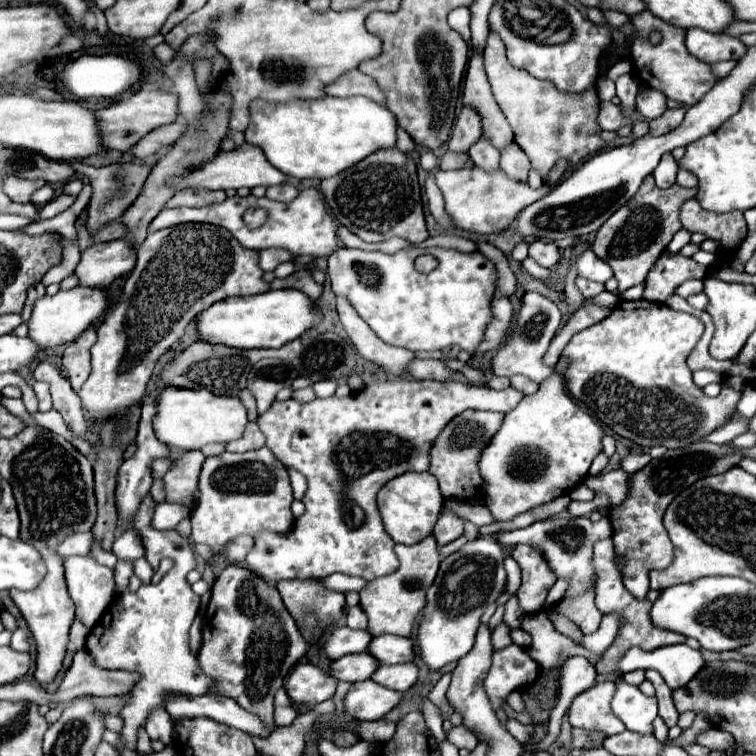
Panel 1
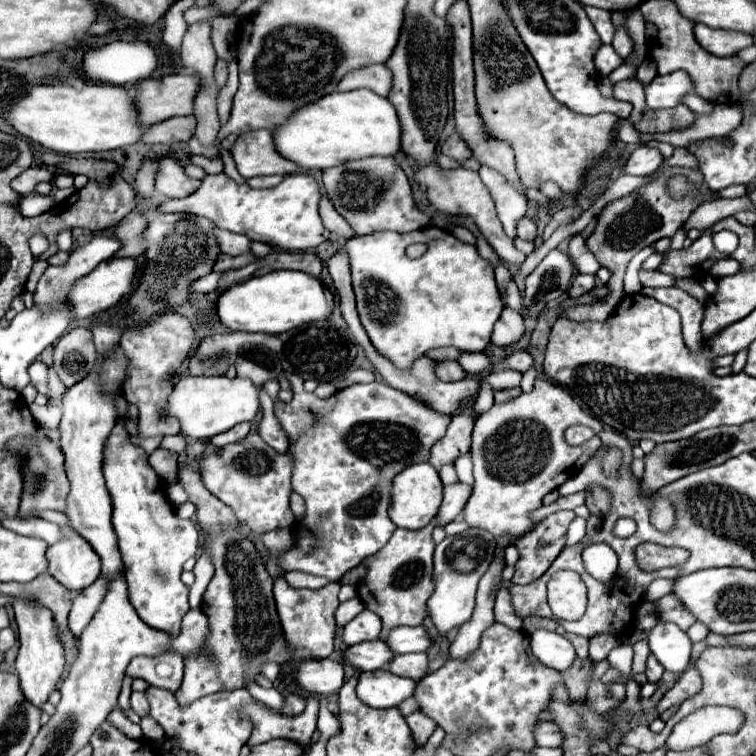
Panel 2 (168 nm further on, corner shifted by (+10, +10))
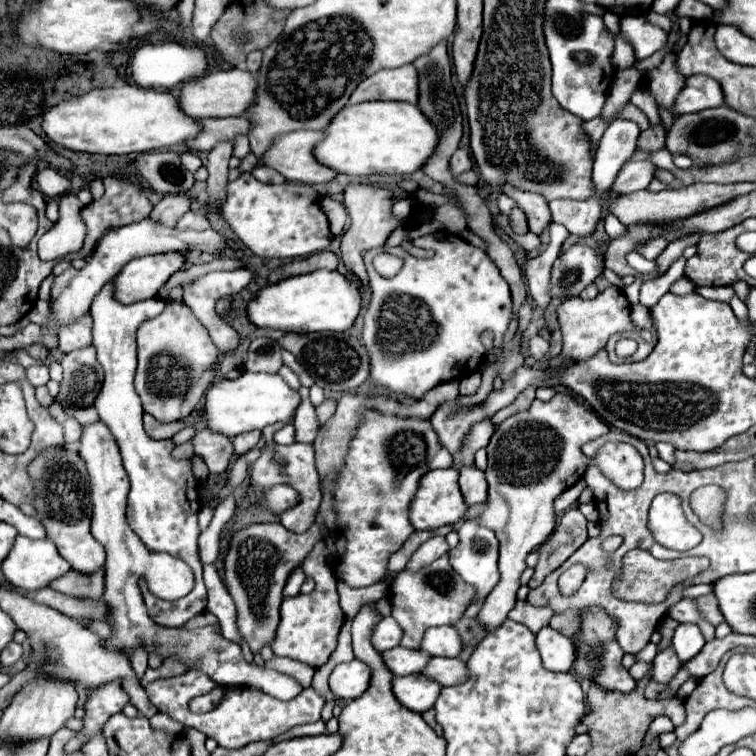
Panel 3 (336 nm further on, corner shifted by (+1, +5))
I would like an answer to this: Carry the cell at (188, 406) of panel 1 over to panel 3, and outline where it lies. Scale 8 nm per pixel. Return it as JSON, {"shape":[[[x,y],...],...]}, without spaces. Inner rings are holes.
{"shape":[[[242,373],[242,377],[230,381],[220,379],[214,381],[204,395],[204,413],[202,419],[212,433],[220,433],[226,437],[236,437],[238,433],[264,429],[266,425],[286,421],[292,417],[300,403],[298,391],[292,391],[280,375],[268,373]]]}

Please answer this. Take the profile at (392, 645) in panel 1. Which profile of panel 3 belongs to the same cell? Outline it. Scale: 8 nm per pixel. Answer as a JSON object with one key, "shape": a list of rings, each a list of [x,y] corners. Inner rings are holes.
{"shape":[[[430,627],[424,633],[420,649],[432,657],[458,657],[462,641],[454,627]]]}

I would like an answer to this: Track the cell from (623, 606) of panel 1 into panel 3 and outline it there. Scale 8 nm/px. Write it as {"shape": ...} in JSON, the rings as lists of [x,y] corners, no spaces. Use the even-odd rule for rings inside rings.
{"shape":[[[714,595],[698,597],[698,599],[696,599],[696,605],[698,605],[698,609],[700,609],[702,617],[704,617],[708,623],[712,623],[714,627],[716,627],[718,623],[722,623],[722,621],[724,621],[724,619],[722,619],[722,613],[718,611],[718,603],[716,603]]]}

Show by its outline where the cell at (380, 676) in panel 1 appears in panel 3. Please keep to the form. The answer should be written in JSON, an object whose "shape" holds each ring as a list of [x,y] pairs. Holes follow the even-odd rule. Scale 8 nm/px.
{"shape":[[[432,657],[422,669],[424,677],[438,681],[440,685],[456,685],[466,679],[466,663],[460,659],[446,659],[446,657]]]}

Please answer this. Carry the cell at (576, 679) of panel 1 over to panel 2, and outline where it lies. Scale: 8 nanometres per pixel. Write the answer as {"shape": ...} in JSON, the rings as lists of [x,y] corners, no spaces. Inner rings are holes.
{"shape":[[[543,628],[531,634],[531,650],[545,666],[555,670],[567,670],[577,658],[573,644],[565,636]]]}

